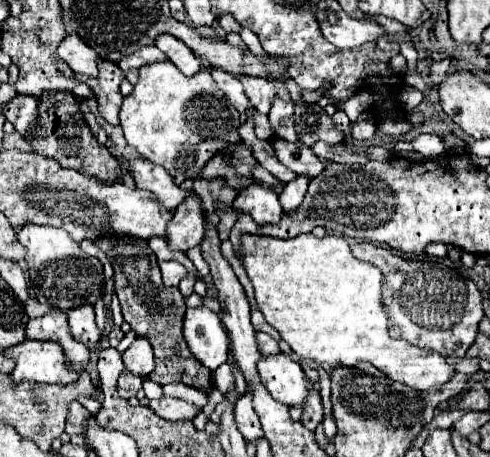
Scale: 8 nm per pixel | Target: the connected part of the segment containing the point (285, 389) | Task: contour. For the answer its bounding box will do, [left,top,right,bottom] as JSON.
[258,354,312,408]

